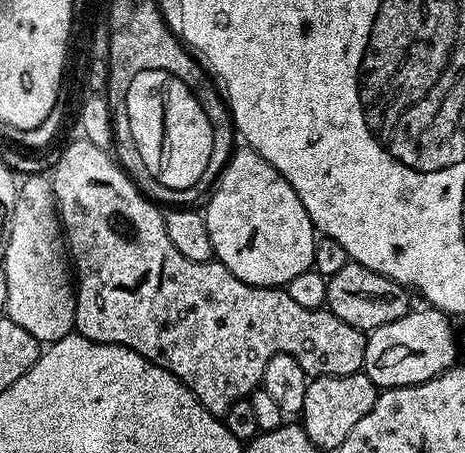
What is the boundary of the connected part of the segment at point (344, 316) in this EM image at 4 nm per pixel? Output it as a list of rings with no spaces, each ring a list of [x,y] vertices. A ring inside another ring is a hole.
[[[348,260],[347,265],[337,271],[337,275],[327,278],[326,308],[337,315],[337,319],[358,329],[370,331],[385,323],[393,323],[411,312],[413,302],[407,298],[407,293],[408,290],[393,279],[359,265],[356,261]]]

